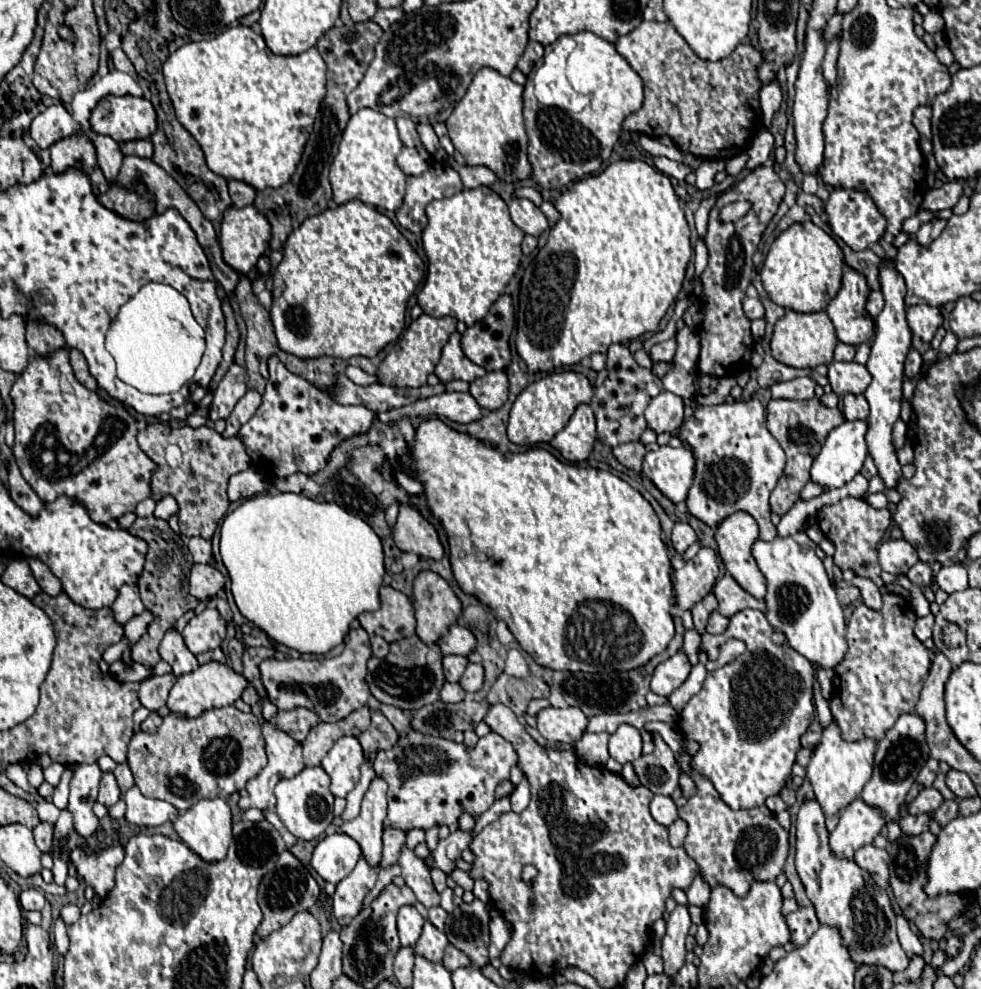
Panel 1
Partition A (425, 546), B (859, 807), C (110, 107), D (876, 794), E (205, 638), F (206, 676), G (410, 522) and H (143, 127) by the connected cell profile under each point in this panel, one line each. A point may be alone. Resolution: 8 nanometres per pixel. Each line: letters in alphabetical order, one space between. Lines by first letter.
A G
B
C H
D
E
F

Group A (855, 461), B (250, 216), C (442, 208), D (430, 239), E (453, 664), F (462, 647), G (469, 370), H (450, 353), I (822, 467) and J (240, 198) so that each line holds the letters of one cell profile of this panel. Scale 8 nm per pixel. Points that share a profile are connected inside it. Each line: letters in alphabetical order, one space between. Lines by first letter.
A I
B
C D
E
F
G H
J

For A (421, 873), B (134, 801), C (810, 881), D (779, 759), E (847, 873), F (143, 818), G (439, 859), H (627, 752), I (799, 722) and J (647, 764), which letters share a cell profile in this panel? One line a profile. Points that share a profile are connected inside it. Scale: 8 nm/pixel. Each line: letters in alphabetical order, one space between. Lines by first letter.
A
B F
C E
D I
G
H
J

